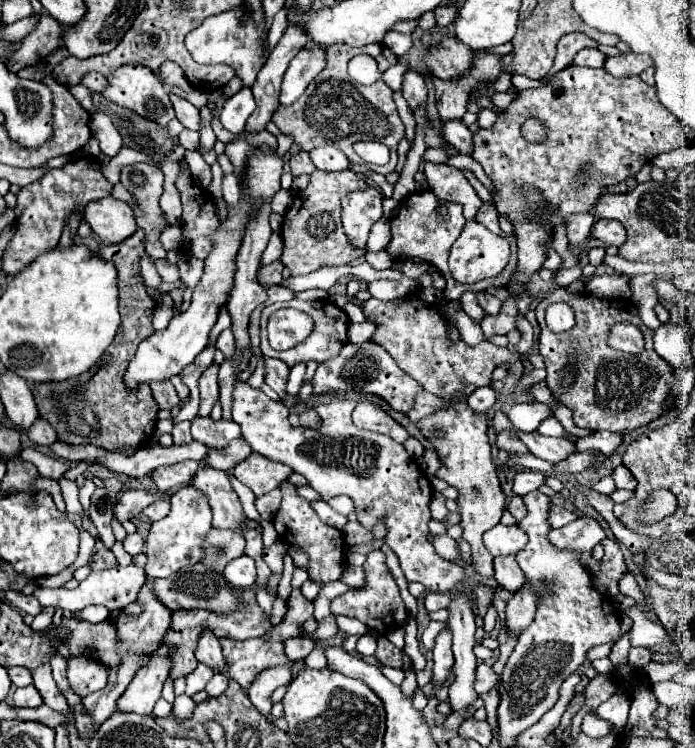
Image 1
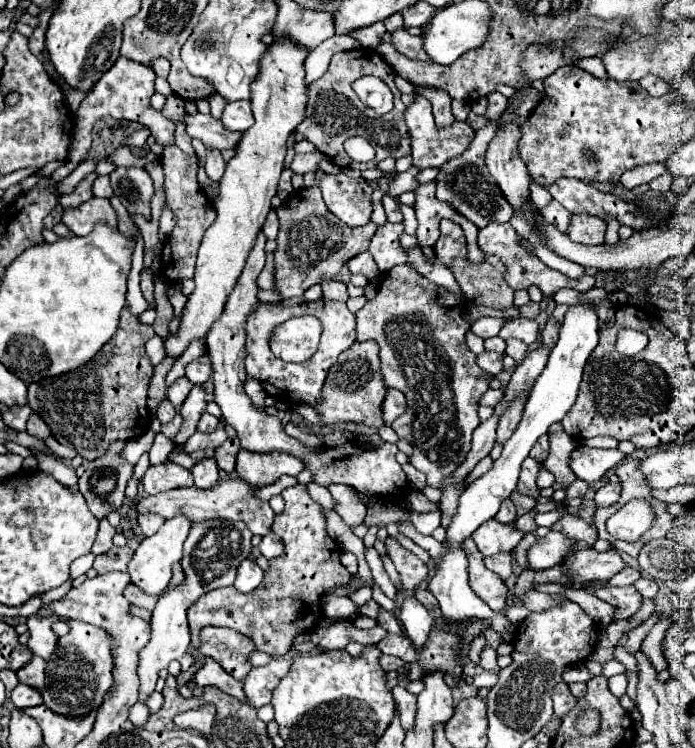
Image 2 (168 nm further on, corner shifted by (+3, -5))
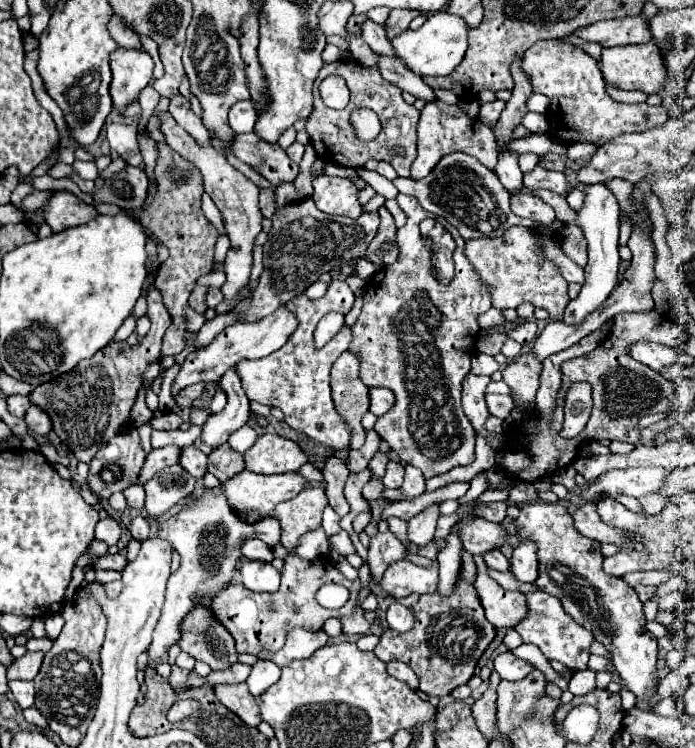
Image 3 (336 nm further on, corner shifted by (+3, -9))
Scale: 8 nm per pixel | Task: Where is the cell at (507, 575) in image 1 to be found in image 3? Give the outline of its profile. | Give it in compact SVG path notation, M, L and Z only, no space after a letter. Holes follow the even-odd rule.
M500 549L488 551L488 553L482 555L482 557L484 557L486 565L492 567L492 569L496 569L496 571L508 571L508 569L510 569L510 563L508 563L508 559L504 557L504 553L502 553Z

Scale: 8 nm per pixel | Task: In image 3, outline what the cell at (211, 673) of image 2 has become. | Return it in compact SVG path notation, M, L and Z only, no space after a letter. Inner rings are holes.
M246 683L216 685L214 693L216 693L218 701L224 703L234 715L238 715L240 721L246 723L248 727L258 727L262 723L256 699L248 693L248 685Z

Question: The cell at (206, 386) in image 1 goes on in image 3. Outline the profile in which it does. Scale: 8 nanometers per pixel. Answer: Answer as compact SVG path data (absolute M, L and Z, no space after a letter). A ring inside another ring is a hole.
M168 445L168 447L162 447L162 449L152 449L146 455L146 461L142 465L142 471L140 471L136 483L144 485L148 479L154 477L156 471L160 471L160 469L164 469L168 465L176 465L178 455L180 455L180 447L176 447L176 445Z

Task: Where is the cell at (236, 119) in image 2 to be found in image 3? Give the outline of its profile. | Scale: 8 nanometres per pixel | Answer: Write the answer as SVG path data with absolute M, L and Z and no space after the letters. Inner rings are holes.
M238 101L232 109L230 109L230 127L234 133L248 133L254 131L254 123L256 123L256 111L254 105L250 101Z

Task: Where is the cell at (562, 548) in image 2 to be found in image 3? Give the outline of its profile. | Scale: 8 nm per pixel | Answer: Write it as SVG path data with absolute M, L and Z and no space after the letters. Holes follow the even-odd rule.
M522 543L514 549L510 559L510 573L520 583L534 583L538 577L538 559L536 559L536 545Z

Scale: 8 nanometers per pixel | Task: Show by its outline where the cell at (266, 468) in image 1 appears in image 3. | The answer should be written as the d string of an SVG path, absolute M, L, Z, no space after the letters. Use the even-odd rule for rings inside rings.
M276 433L260 435L258 441L246 451L244 459L246 469L264 475L298 471L304 463L308 463L308 457L298 447L298 443Z

